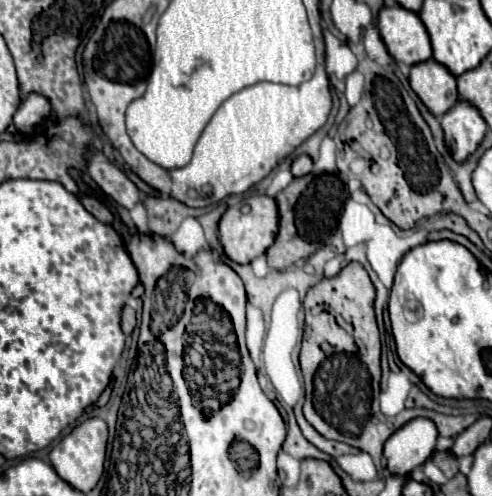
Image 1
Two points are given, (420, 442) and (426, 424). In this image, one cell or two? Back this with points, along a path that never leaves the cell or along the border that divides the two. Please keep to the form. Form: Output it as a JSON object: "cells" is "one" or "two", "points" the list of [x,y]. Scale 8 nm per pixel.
{"cells":"one","points":[[424,434]]}

